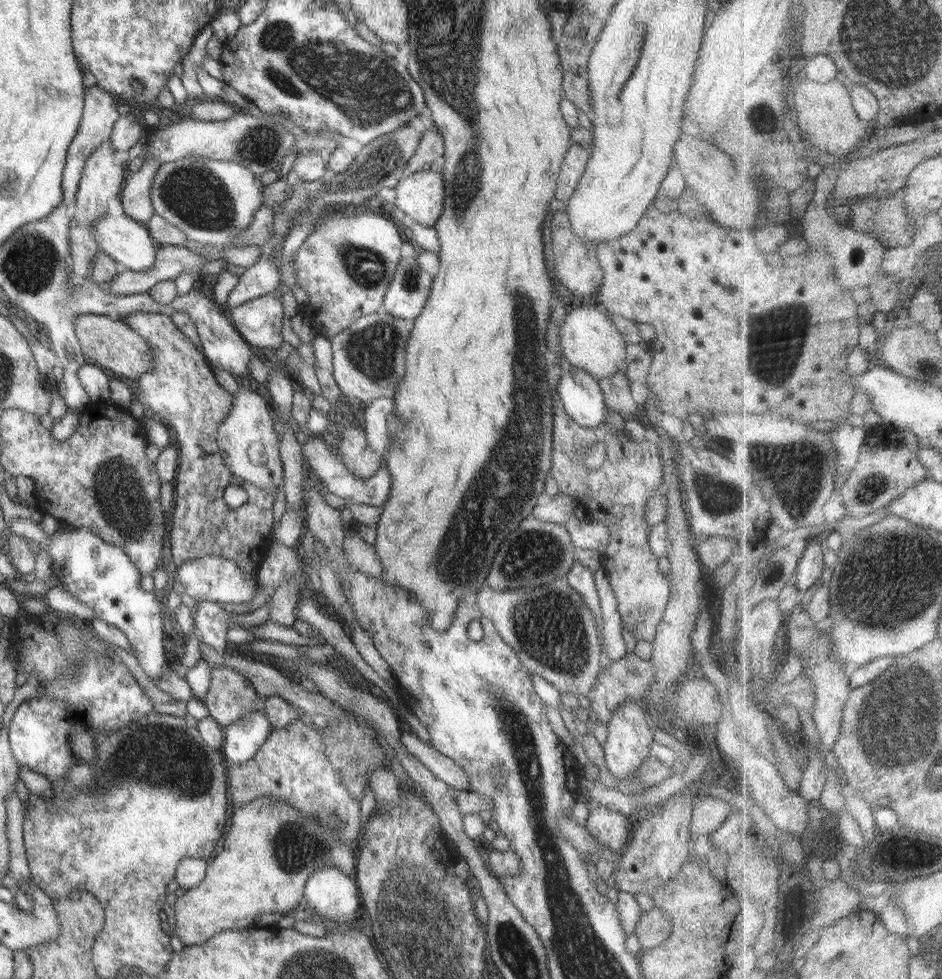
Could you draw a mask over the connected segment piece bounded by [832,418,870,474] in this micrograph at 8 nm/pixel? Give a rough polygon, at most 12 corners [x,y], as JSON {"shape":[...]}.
{"shape":[[849,418],[832,432],[840,474],[854,470],[870,430]]}

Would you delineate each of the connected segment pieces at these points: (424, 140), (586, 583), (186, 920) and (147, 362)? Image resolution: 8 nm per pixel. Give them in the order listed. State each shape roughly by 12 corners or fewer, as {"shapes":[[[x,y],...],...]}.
{"shapes":[[[425,128],[402,178],[418,170],[443,169],[444,138]],[[576,561],[565,579],[594,613],[600,648],[602,614],[594,573]],[[272,798],[235,807],[174,902],[186,947],[292,911],[352,848]],[[73,319],[87,361],[132,381],[152,348],[122,320]]]}

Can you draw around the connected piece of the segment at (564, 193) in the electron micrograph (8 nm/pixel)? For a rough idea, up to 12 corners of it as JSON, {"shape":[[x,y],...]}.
{"shape":[[571,143],[560,167],[556,200],[578,187],[590,148]]}

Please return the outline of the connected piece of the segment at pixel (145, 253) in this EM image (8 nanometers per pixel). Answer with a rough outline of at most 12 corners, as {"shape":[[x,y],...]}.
{"shape":[[106,214],[92,225],[100,250],[132,271],[154,265],[146,224]]}

